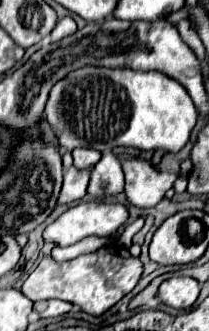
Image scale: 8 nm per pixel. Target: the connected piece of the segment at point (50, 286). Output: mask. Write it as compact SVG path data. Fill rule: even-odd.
M45 243L42 248L43 261L31 271L31 275L23 283L21 291L31 301L63 299L63 301L71 301L73 305L77 305L85 313L103 315L123 295L127 295L137 285L137 281L141 279L143 263L137 257L133 257L123 245L109 243L95 253L79 255L79 257L65 261L65 263L55 263L51 259L51 251L55 246L54 243Z

